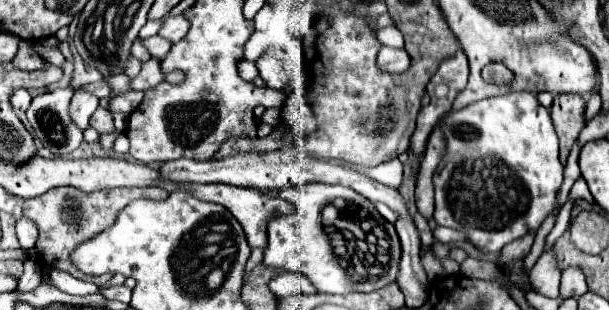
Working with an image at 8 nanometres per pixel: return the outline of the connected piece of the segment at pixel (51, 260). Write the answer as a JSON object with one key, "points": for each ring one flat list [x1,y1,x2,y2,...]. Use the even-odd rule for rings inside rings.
{"points":[[56,188,56,190,48,190,42,196,30,198,24,202,24,216,30,218,38,230,38,242,36,248,40,250,40,266,46,268,60,268,66,270,68,274,72,274,74,278,80,280,90,280,96,286,104,286,112,274,108,276,84,276,78,268,72,266,70,262,70,252,72,248,76,248,76,244,80,244,80,240,88,240,88,236,102,232,104,228,112,226,116,222,116,216,120,214,120,210,130,204,136,198,152,198,152,200,162,200,166,198,168,192,164,188,136,188,136,194,108,194,106,190,100,192,82,192,76,188]]}

